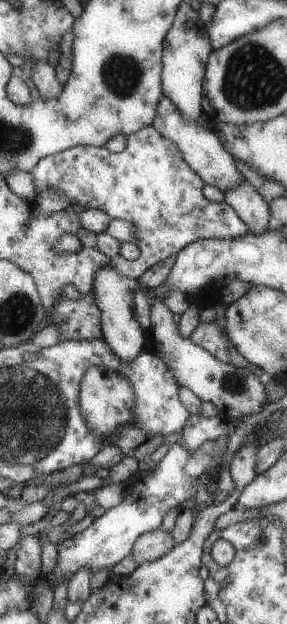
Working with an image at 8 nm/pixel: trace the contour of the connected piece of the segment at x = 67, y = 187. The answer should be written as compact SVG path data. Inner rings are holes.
M152 125L141 127L138 131L128 134L126 147L122 152L112 153L104 147L97 148L96 146L74 146L41 157L29 172L36 193L44 188L54 188L67 197L70 205L74 203L86 208L96 208L106 213L108 217L130 220L136 229L133 243L139 249L138 257L128 261L116 255L110 259L110 265L115 272L133 280L138 280L140 275L154 263L172 253L177 253L179 249L194 240L237 238L250 233L226 202L214 203L202 195L201 189L205 183L186 165L176 144L167 137L161 136Z

